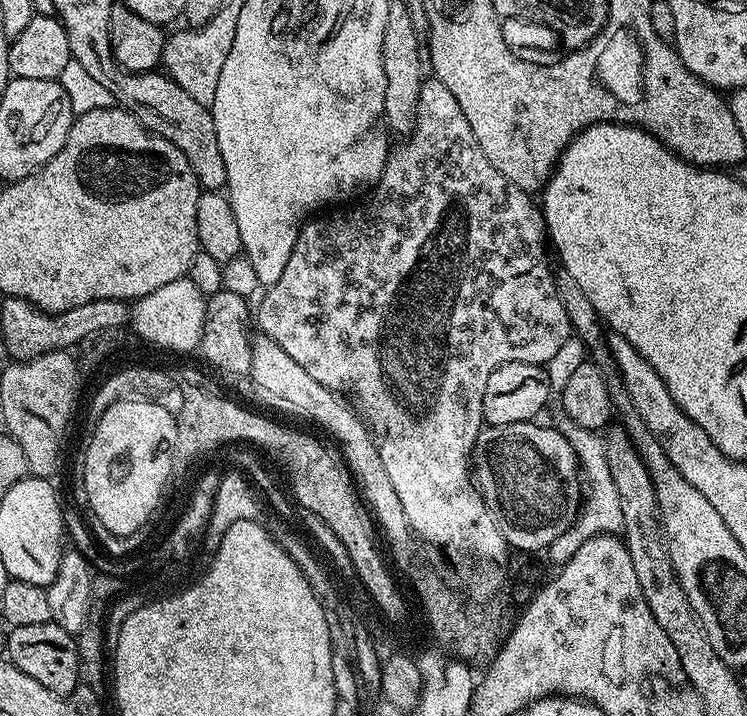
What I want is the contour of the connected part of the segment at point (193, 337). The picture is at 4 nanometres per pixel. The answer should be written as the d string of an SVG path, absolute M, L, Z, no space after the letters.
M185 278L166 282L166 286L158 286L158 290L150 290L150 294L135 301L130 308L130 328L156 348L195 353L200 346L207 313L208 301L204 293L194 286L192 280Z

